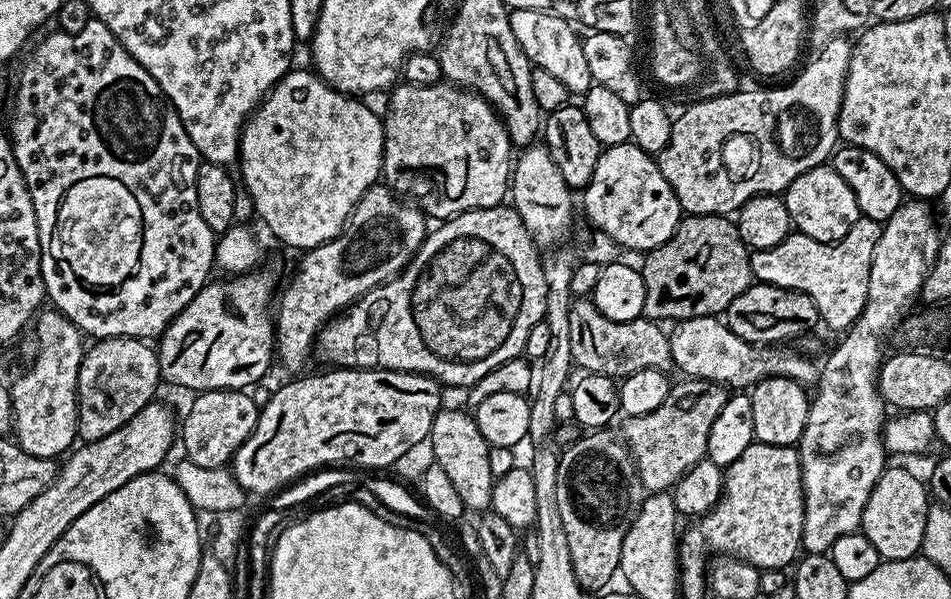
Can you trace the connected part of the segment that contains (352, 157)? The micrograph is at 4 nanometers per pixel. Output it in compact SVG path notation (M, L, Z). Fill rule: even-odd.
M290 70L272 88L271 92L264 97L259 108L248 118L244 125L244 131L240 133L240 155L238 157L238 169L240 168L239 179L242 181L242 188L246 195L252 200L252 207L255 215L281 240L292 248L307 250L325 244L327 240L333 240L343 229L348 216L354 210L356 203L364 197L364 192L381 179L384 166L384 126L379 115L375 116L366 105L363 99L352 94L345 94L336 88L330 87L326 81L320 79L315 71L296 72Z

